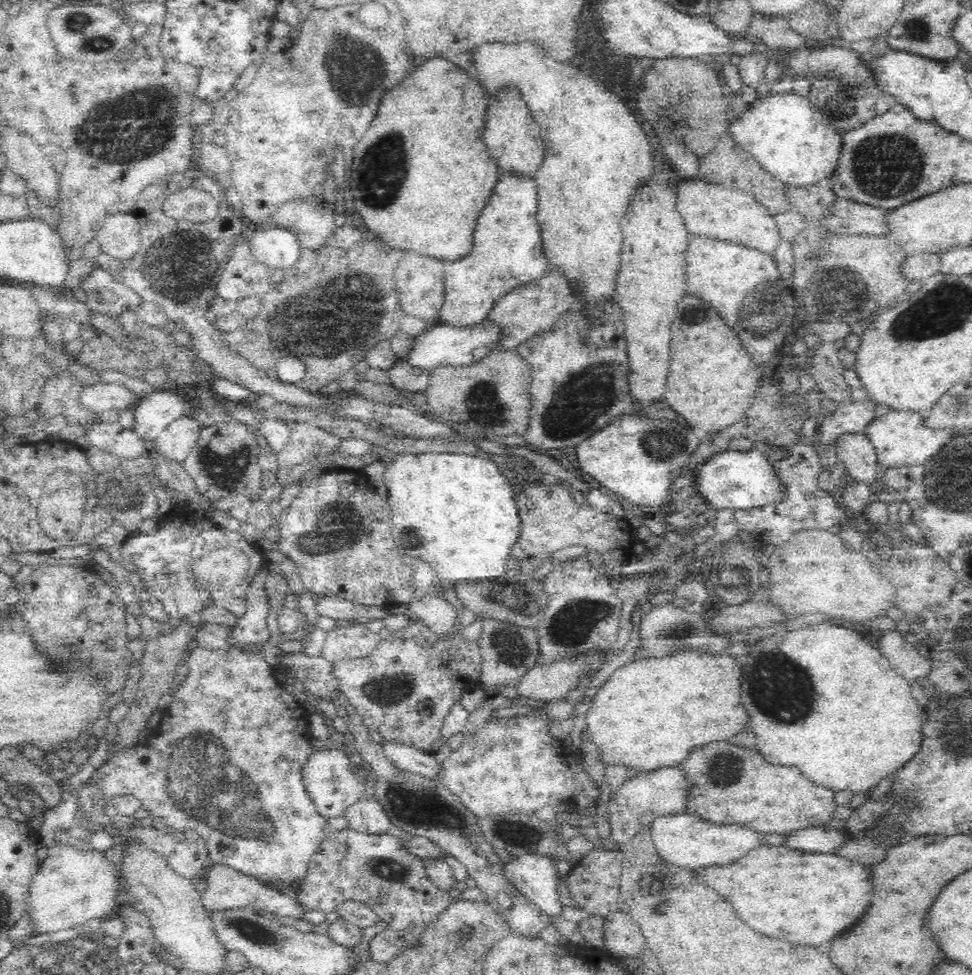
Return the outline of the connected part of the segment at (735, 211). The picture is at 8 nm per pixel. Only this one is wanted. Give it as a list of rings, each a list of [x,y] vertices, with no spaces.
[[[702,178],[684,179],[677,186],[678,208],[684,212],[688,230],[698,236],[708,236],[714,240],[728,240],[734,244],[742,244],[766,254],[774,254],[783,239],[776,218],[770,214],[766,206],[762,206],[754,196],[746,191],[734,190],[726,182],[708,184]]]

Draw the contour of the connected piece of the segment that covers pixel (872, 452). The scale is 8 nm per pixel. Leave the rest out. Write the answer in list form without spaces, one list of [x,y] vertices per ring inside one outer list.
[[[866,432],[853,433],[840,438],[840,458],[848,464],[852,476],[866,484],[880,485],[884,466],[878,459],[878,451]]]

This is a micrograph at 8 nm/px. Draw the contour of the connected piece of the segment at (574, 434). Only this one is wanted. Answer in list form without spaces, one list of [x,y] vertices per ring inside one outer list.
[[[614,296],[598,302],[596,306],[582,304],[579,308],[567,311],[551,330],[521,342],[516,347],[534,370],[531,432],[526,444],[553,456],[560,448],[576,448],[625,413],[635,412],[636,397],[630,393],[631,365],[624,316],[623,307],[614,300]]]

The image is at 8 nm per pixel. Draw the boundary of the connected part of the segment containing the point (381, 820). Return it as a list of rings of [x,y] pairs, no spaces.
[[[362,798],[346,810],[349,826],[361,833],[384,834],[394,830],[394,824],[384,808],[374,799]]]

